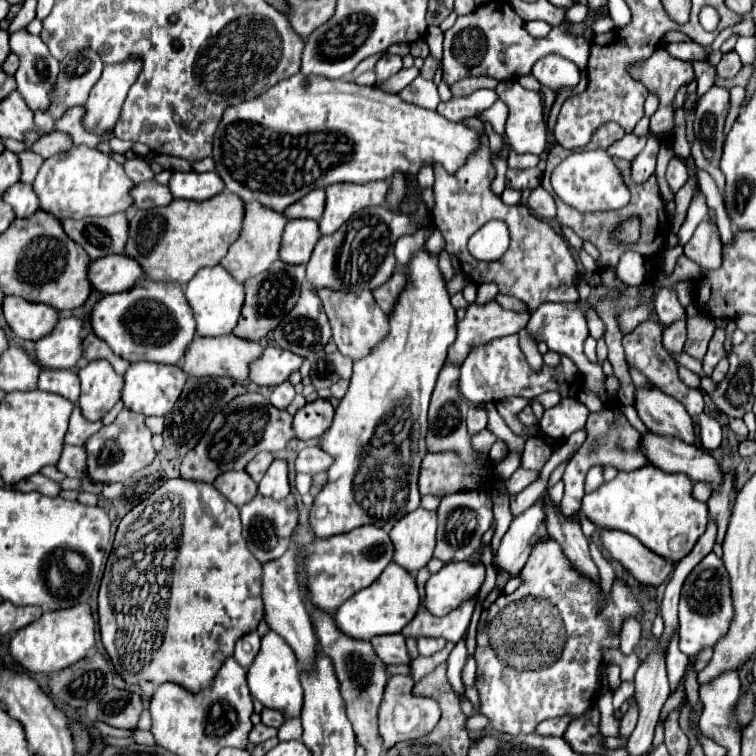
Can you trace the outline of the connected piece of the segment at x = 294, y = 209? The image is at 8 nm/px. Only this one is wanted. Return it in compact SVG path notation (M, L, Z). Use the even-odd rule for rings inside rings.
M315 189L311 191L307 197L303 197L303 201L297 201L295 205L285 209L285 217L293 219L293 217L307 217L307 219L315 219L319 221L319 217L323 215L323 189Z

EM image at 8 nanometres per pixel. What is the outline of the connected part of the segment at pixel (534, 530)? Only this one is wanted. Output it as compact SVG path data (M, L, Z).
M535 503L525 513L515 517L511 521L509 531L503 535L499 549L493 555L493 569L499 573L507 573L511 577L517 577L521 567L525 565L531 545L537 537L545 537L545 513L541 509L541 503Z

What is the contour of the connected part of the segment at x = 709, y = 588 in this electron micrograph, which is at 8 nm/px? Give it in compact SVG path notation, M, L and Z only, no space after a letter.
M709 553L685 579L681 601L679 601L679 649L687 655L701 653L705 647L715 647L719 639L727 635L733 617L731 601L731 579L729 573L715 553Z

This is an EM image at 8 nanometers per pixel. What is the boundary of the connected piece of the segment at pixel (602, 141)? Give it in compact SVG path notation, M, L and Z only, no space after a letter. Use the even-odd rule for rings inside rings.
M610 121L599 127L593 134L591 142L587 143L583 149L606 150L612 143L624 137L624 130L615 122Z

